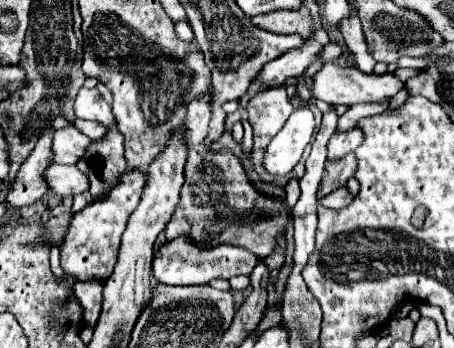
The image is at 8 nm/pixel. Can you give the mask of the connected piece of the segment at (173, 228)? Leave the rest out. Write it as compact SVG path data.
M231 149L189 151L179 205L165 227L165 237L169 241L181 233L191 233L199 247L229 243L247 247L257 257L267 257L277 247L279 213L287 213L285 199L261 193L249 181L241 159Z

